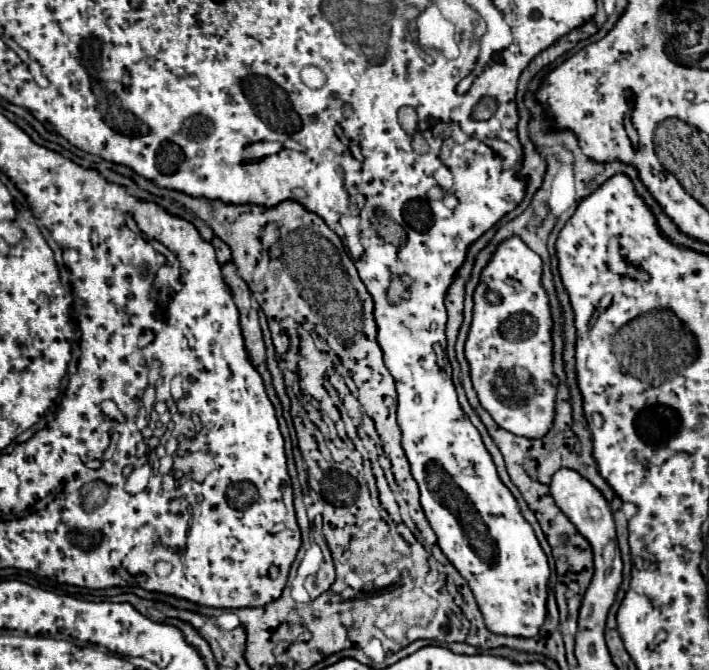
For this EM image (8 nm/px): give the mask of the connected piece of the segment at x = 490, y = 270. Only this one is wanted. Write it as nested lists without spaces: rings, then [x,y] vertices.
[[[519,236],[507,238],[499,244],[493,260],[481,272],[481,282],[475,290],[475,308],[469,338],[465,344],[465,356],[471,364],[471,378],[483,408],[493,420],[523,438],[537,440],[549,432],[555,416],[555,398],[559,378],[553,372],[553,318],[549,308],[549,296],[541,284],[543,260],[535,254]]]

